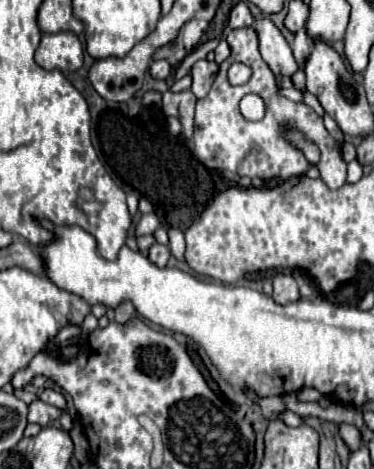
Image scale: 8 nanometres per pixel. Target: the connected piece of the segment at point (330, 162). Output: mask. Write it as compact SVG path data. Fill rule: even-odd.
M251 26L249 28L241 28L241 30L231 30L225 40L227 40L227 44L231 48L231 56L219 66L219 72L215 76L215 82L213 82L211 92L207 94L207 98L197 100L196 103L193 155L197 157L199 162L203 162L211 170L237 172L241 168L243 160L255 150L255 166L259 166L259 176L265 178L265 180L281 180L281 182L285 182L285 180L289 180L293 176L303 176L311 168L311 164L307 162L305 154L283 138L283 130L281 128L295 128L307 140L311 140L313 144L319 146L321 158L317 162L317 168L321 172L323 182L329 188L341 188L345 184L345 178L347 178L347 164L341 158L339 144L325 130L323 118L317 116L313 108L309 108L307 104L291 102L291 100L287 100L285 96L279 94L279 86L277 86L275 74L267 68L267 64L259 56L255 30ZM233 62L243 62L243 64L251 66L253 76L251 76L251 80L245 86L231 86L231 84L227 84L227 68ZM245 92L257 92L263 98L263 102L265 102L265 116L263 116L263 120L251 122L251 120L245 120L241 116L239 102L245 96Z

